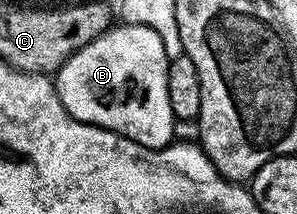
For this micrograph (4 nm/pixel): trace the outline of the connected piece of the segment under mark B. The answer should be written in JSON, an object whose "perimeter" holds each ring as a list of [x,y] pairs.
{"perimeter":[[[113,24],[61,64],[54,75],[56,91],[70,116],[160,150],[174,138],[170,95],[166,92],[169,61],[154,28]]]}

